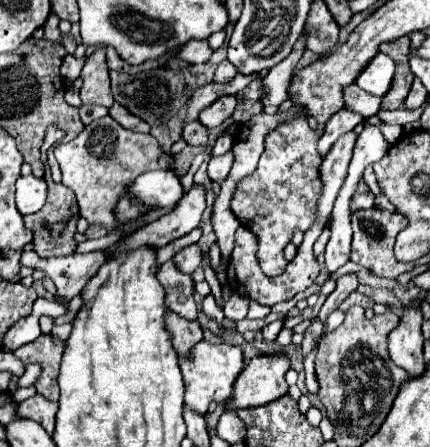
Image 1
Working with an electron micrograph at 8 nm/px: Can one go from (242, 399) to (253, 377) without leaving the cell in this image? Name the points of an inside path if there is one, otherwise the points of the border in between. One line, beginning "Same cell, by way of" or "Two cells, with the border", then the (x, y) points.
Same cell, by way of (249, 388)

